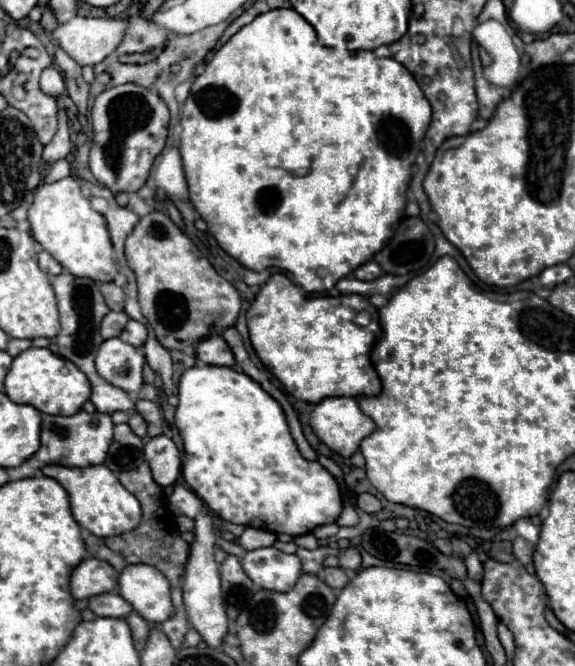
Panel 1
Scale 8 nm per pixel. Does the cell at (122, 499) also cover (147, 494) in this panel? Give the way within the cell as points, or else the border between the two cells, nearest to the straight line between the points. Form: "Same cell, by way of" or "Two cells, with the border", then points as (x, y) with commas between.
Two cells, with the border (104, 538), (134, 531), (140, 525), (142, 519), (142, 507), (139, 500), (119, 483), (117, 475)

